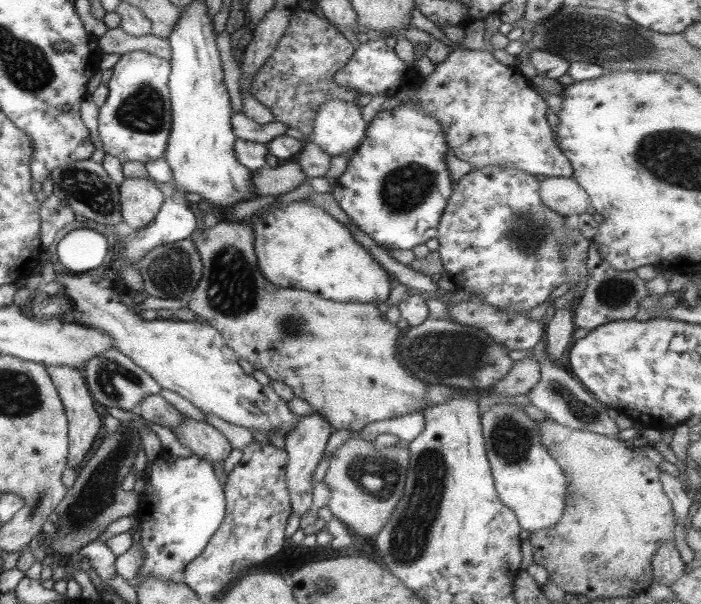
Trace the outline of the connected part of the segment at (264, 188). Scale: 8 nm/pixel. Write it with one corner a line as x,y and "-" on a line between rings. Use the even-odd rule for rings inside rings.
287,162
276,168
265,165
251,172
251,176
257,196
280,196
290,190
296,190
307,179
297,162

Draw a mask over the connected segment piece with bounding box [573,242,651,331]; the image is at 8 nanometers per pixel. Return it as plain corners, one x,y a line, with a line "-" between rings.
590,242
587,258
590,279
586,291
580,297
580,302
574,308
574,325
576,328
585,328
588,331
607,322
634,318
640,308
640,300
651,295
646,289
646,281
640,279
635,271
616,270
610,263
600,258
598,250
599,245

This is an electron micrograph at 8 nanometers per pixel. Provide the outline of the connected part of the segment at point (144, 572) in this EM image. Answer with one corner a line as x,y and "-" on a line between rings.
163,450
152,461
147,460
144,470
145,487
139,497
137,512
138,526
141,528
141,541
144,549
144,561
135,577
136,586
147,579
182,581
186,564
202,554
203,548
210,542
211,536
220,528
225,517
226,499
224,484
216,476
212,464
198,456
177,457

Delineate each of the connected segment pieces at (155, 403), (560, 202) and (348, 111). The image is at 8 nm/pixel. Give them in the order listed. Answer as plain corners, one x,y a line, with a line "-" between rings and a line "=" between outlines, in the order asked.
150,394
142,398
136,412
147,422
160,424
171,430
182,424
182,413
159,394
=
548,177
540,182
540,199
544,206
563,217
582,214
590,208
586,191
572,178
=
328,101
315,117
313,142
331,158
343,156
365,139
367,126
357,102

